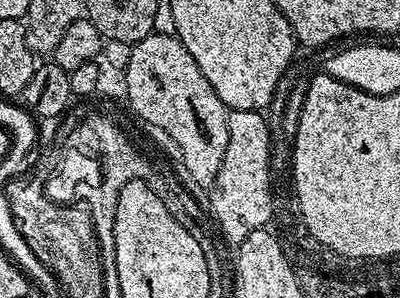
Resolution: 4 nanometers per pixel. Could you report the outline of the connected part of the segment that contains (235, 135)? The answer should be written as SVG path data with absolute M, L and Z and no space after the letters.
M229 110L228 113L228 140L226 141L226 157L222 157L222 165L218 169L218 177L213 181L210 194L212 194L212 213L210 215L216 218L216 223L220 226L220 231L224 234L224 239L231 245L239 245L242 241L246 241L246 237L250 237L250 233L254 233L257 227L267 220L269 214L268 204L268 184L267 184L267 139L274 133L272 127L268 127L268 123L264 120L265 116L258 111L233 111Z

